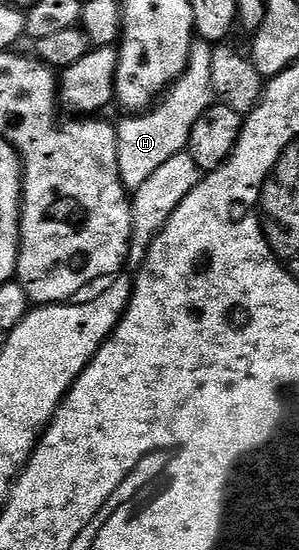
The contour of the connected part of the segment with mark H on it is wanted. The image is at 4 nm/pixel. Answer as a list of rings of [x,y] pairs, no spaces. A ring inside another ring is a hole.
[[[194,42],[189,64],[180,79],[169,88],[167,94],[152,109],[144,113],[129,113],[125,119],[116,120],[119,175],[126,191],[139,190],[143,181],[151,178],[171,157],[182,154],[188,148],[195,123],[209,107],[214,106],[215,96],[211,81],[211,57],[214,44]]]

